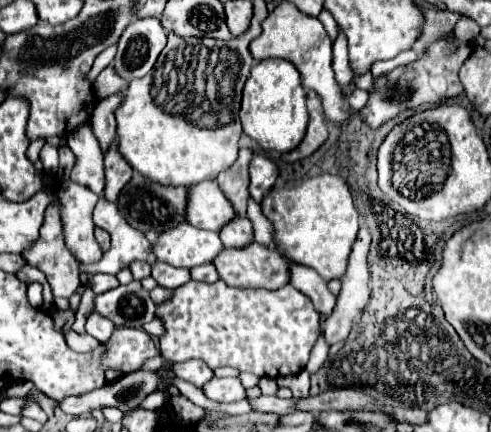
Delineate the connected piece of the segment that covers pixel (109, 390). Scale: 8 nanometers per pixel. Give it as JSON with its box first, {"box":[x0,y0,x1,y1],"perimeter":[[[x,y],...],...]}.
{"box":[59,372,159,416],"perimeter":[[[131,372],[121,378],[97,388],[93,392],[81,396],[67,396],[59,402],[59,408],[65,414],[79,416],[91,410],[99,410],[101,406],[115,406],[123,412],[135,408],[147,394],[157,388],[159,372]]]}

